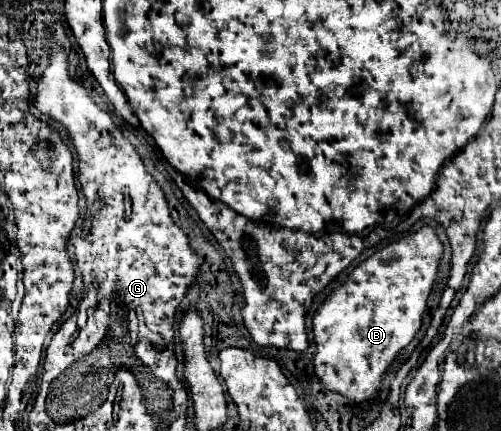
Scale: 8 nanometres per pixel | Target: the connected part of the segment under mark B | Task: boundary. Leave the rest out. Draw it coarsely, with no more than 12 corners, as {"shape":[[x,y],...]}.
{"shape":[[426,226],[356,266],[312,320],[324,388],[358,402],[422,324]]}

